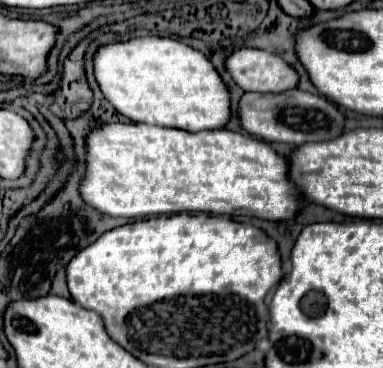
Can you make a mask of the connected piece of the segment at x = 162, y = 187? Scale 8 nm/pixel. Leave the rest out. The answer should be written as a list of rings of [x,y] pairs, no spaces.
[[[141,122],[97,124],[87,132],[85,172],[79,180],[79,196],[85,204],[103,214],[133,220],[173,212],[241,214],[265,220],[285,220],[295,216],[301,204],[299,192],[287,182],[285,156],[271,150],[265,142],[229,130],[187,132]]]

